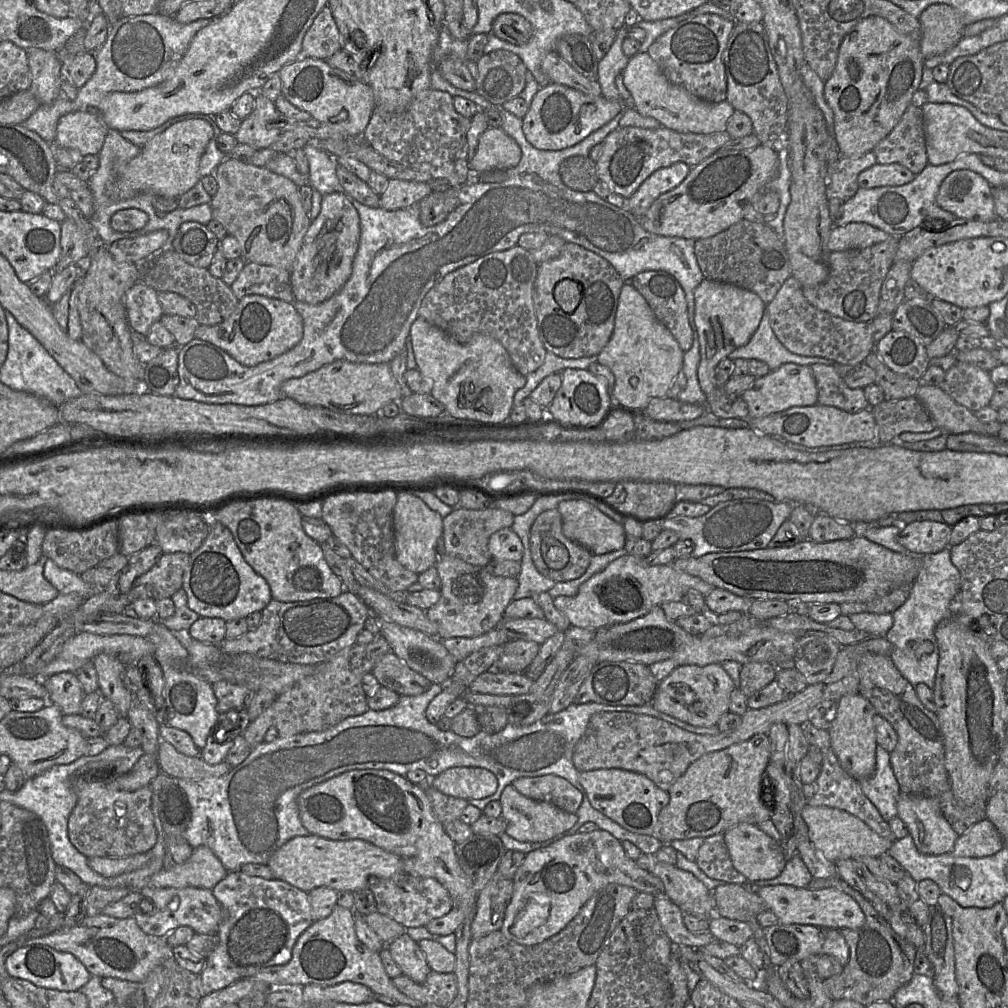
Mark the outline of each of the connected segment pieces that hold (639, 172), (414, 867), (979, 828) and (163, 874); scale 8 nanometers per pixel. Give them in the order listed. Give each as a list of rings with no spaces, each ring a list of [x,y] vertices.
[[[618,126],[603,141],[600,157],[595,162],[597,176],[599,181],[604,182],[612,192],[629,198],[656,170],[677,162],[694,167],[721,150],[731,139],[726,131],[695,134],[680,133],[663,126],[657,129]]]
[[[386,769],[346,771],[301,792],[297,798],[297,804],[302,824],[310,834],[331,840],[361,839],[367,841],[397,855],[403,863],[404,873],[431,877],[439,881],[448,890],[453,907],[446,915],[427,923],[426,928],[434,936],[447,936],[454,933],[475,907],[477,892],[460,866],[455,852],[455,842],[434,815],[425,791],[405,776]]]
[[[984,819],[959,835],[951,854],[957,857],[991,856],[1005,847],[994,824]]]
[[[207,846],[194,848],[190,858],[183,864],[169,869],[162,869],[150,879],[150,886],[154,888],[186,888],[197,887],[212,889],[228,873],[219,858]]]

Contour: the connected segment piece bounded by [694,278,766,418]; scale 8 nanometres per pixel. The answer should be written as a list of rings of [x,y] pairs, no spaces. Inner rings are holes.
[[[704,278],[694,290],[694,323],[699,341],[699,385],[706,396],[706,409],[721,418],[735,418],[730,399],[715,384],[715,368],[735,349],[746,345],[757,330],[766,304],[756,293],[742,287]]]

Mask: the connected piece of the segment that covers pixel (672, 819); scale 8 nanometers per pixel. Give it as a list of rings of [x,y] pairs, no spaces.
[[[756,734],[749,740],[701,756],[688,767],[686,772],[668,790],[670,800],[658,815],[653,837],[663,844],[669,844],[674,840],[687,840],[696,837],[707,838],[724,833],[740,823],[760,825],[769,821],[774,805],[771,784],[766,793],[762,790],[765,786],[766,768],[771,760],[770,754],[771,744],[767,734]]]

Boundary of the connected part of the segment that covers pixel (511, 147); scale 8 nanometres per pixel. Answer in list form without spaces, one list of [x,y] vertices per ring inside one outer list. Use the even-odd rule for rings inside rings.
[[[488,128],[480,137],[474,156],[469,160],[473,173],[515,167],[522,152],[517,142],[501,128]]]

